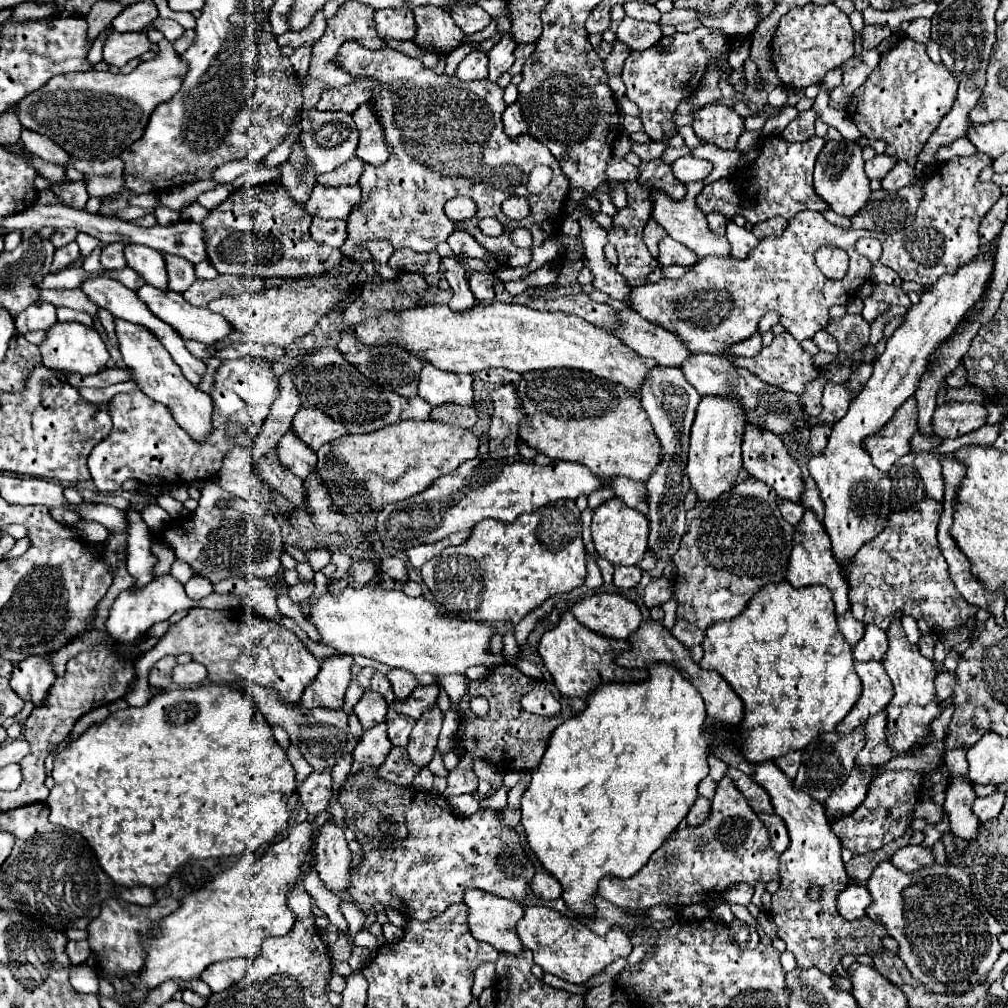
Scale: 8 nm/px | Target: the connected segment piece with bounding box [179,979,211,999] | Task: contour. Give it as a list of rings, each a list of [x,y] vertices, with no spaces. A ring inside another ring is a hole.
[[[195,979],[195,981],[179,981],[179,985],[181,985],[181,989],[191,989],[191,991],[195,991],[195,993],[199,993],[201,997],[205,997],[205,999],[209,999],[211,997],[211,989],[201,981],[201,979]]]

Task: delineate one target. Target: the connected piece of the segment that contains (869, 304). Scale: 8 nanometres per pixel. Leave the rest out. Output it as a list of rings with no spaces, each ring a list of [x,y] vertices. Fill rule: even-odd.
[[[867,297],[867,299],[863,299],[865,301],[865,307],[863,307],[863,317],[869,321],[869,323],[873,323],[877,317],[881,317],[883,315],[883,311],[887,313],[889,311],[889,305],[887,303],[879,303],[879,301],[875,301],[875,299],[871,299],[871,297]]]

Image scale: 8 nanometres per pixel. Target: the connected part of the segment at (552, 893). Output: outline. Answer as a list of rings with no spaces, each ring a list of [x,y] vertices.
[[[537,869],[533,881],[529,883],[533,895],[537,899],[543,899],[543,901],[553,901],[557,897],[561,897],[561,885],[545,871],[545,869]]]

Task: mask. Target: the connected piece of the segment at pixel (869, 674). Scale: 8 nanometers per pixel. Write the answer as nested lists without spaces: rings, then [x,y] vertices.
[[[881,661],[855,663],[855,671],[863,679],[863,693],[849,715],[837,725],[837,733],[851,733],[851,729],[863,725],[869,717],[883,711],[887,701],[891,701],[893,689]]]

